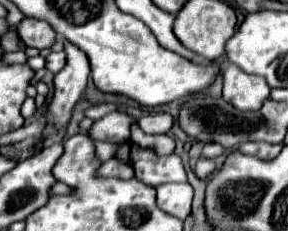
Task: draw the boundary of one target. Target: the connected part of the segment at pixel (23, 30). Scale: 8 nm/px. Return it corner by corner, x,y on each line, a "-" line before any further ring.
27,17
17,25
17,35
27,47
37,47
37,49
51,47
55,41
55,31
51,29
51,25
47,25
47,21
27,19

